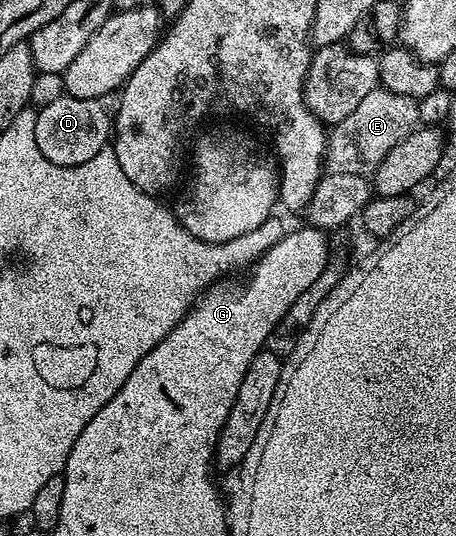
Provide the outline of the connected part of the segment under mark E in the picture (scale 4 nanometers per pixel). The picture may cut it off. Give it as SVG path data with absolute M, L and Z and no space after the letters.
M383 88L371 90L337 125L332 126L327 137L327 165L330 170L338 173L361 173L361 165L373 167L383 163L387 151L391 147L399 147L418 128L421 116L417 110L417 102L407 95L395 95L395 91L387 91Z

